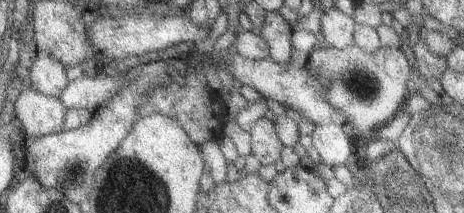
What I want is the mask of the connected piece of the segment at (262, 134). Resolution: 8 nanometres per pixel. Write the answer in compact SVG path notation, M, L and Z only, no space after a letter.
M258 118L252 129L258 129L256 135L260 137L260 143L252 143L249 154L252 155L260 165L273 165L280 157L282 143L278 141L272 122L265 118Z

